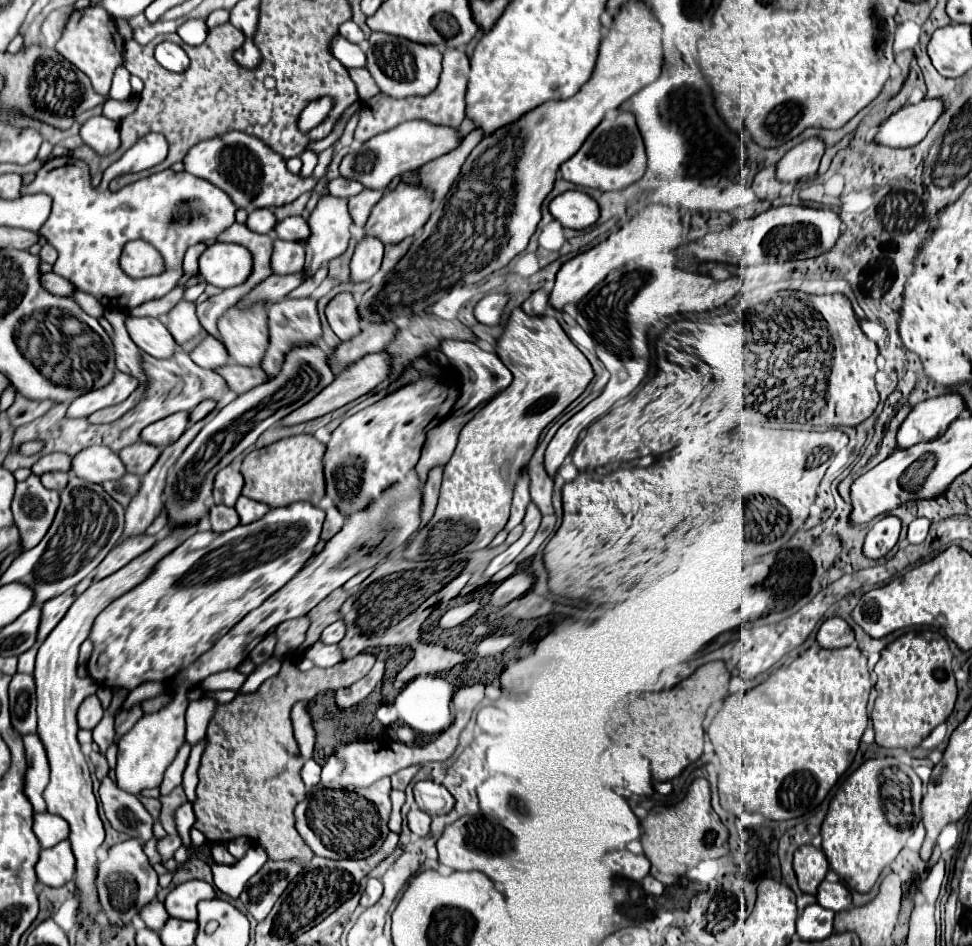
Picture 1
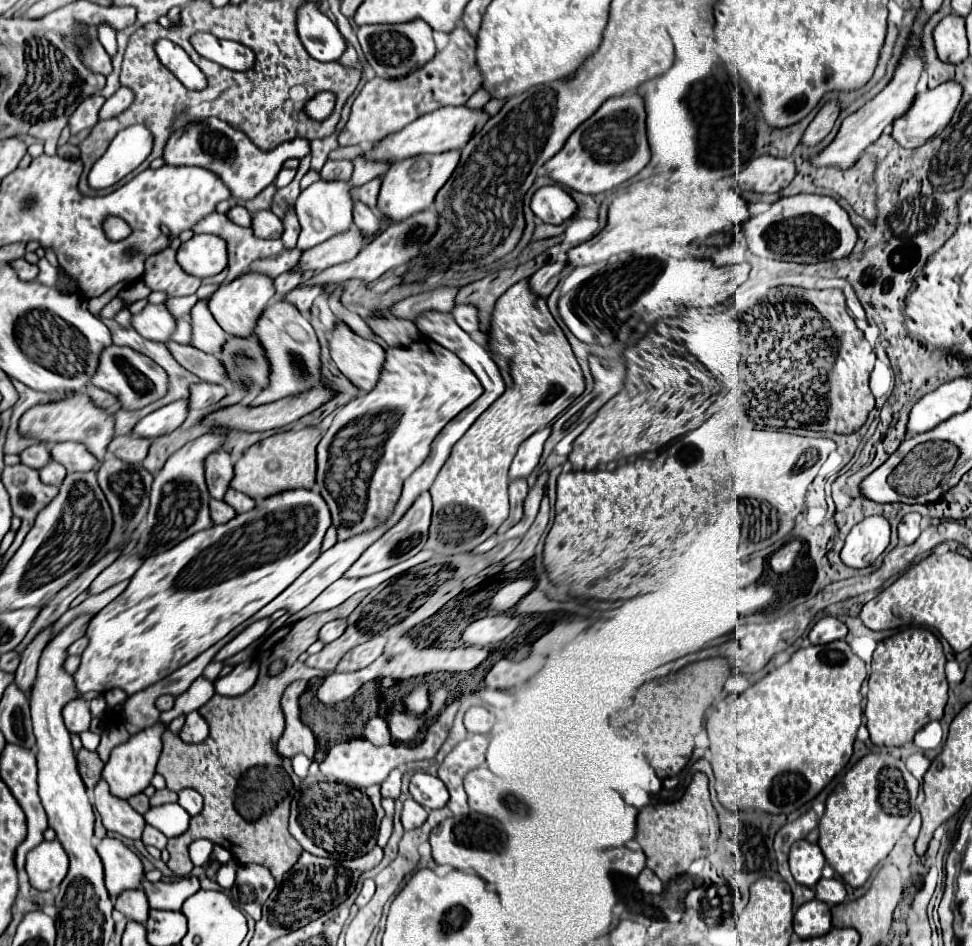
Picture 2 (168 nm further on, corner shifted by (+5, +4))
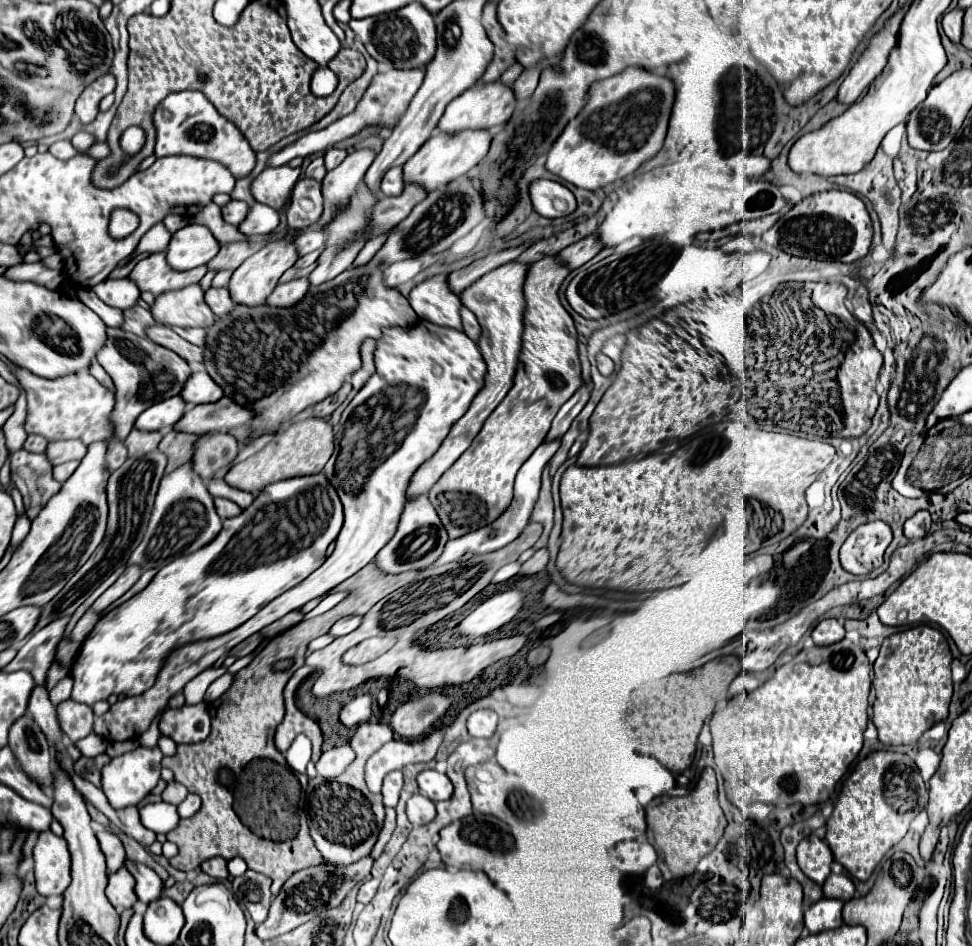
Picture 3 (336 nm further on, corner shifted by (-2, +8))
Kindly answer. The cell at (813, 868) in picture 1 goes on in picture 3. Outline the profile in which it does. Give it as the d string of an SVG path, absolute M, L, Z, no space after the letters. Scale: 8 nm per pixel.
M811 834L803 838L797 846L797 862L807 878L811 878L817 884L823 884L831 872L829 866L833 862L833 854L827 842Z

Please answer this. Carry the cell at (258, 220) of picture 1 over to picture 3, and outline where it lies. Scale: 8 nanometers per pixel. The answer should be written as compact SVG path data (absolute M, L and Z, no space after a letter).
M231 200L231 202L229 202L227 206L223 206L221 210L223 210L223 218L225 218L229 224L239 226L239 224L245 220L247 212L249 212L249 204L247 204L247 202L239 202L239 200Z

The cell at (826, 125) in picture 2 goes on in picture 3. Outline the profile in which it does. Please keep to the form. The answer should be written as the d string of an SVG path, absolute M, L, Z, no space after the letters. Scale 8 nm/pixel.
M907 8L903 12L897 12L889 20L889 26L871 40L871 46L867 48L867 52L859 58L859 62L851 68L851 72L843 80L839 94L837 94L837 102L853 104L863 94L863 90L881 74L881 70L887 64L887 56L889 56L891 48L897 44L899 24L901 24L905 12L907 12Z

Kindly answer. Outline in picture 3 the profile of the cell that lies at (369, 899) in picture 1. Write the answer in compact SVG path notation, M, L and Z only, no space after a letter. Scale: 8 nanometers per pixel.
M369 878L369 880L365 880L365 882L361 884L361 888L359 888L357 900L359 900L361 904L369 904L369 902L373 900L373 896L377 894L377 888L379 888L379 878Z

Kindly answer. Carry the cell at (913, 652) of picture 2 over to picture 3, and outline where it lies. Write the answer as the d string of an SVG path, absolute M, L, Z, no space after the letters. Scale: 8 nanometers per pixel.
M919 624L885 638L879 658L873 664L873 686L877 696L871 718L883 744L915 744L925 730L947 718L953 696L951 660L949 644L937 628Z

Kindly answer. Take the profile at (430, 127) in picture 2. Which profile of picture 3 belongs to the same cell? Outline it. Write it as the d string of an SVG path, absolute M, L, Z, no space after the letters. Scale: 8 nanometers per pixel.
M501 82L477 84L447 104L447 110L439 120L437 130L445 134L457 134L463 130L489 130L493 126L505 124L507 118L511 118L513 110L515 110L515 96L509 86L503 86Z

